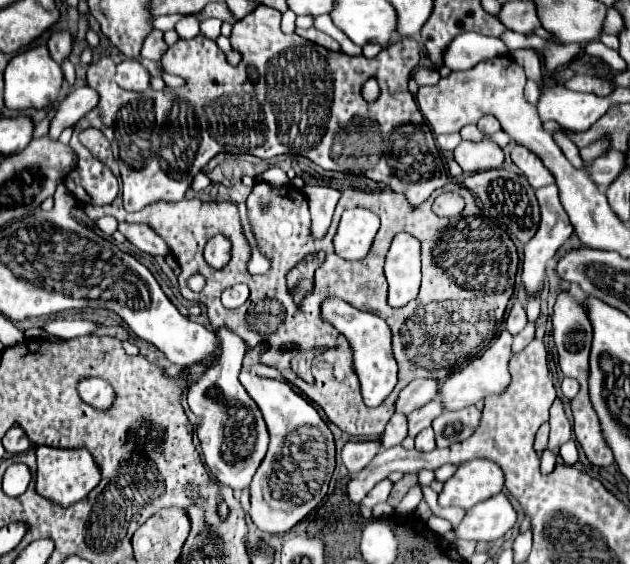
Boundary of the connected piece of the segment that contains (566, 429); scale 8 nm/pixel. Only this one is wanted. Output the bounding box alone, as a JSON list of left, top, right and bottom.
[548,398,572,454]

